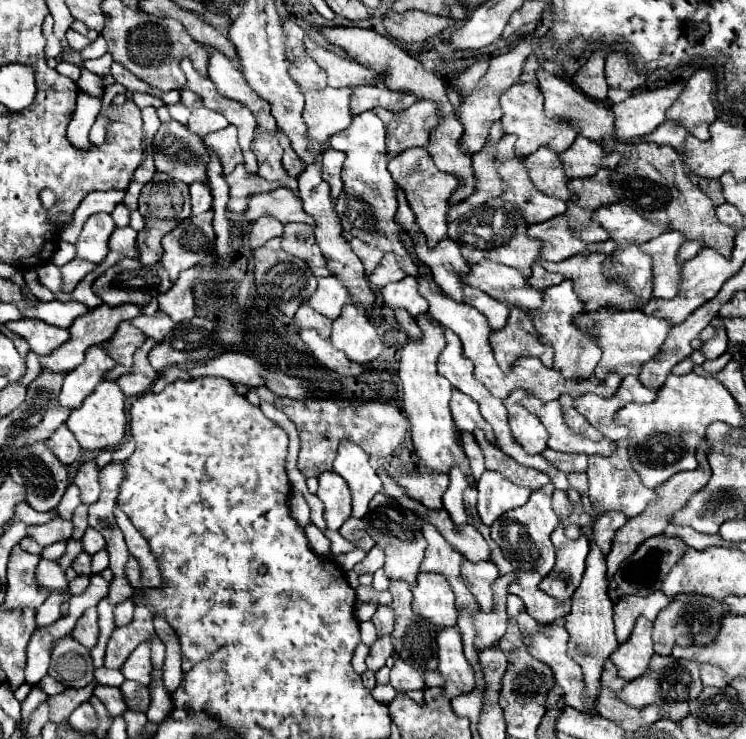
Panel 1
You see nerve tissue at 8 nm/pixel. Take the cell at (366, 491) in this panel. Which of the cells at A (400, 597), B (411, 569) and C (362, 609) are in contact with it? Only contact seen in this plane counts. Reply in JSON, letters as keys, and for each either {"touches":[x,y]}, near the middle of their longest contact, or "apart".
{"A":"apart","B":{"touches":[370,501]},"C":"apart"}

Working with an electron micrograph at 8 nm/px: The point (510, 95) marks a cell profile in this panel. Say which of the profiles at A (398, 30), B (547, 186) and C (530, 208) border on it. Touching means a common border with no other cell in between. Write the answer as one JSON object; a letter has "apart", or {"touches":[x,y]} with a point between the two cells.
{"A":"apart","B":{"touches":[539,148]},"C":{"touches":[514,144]}}

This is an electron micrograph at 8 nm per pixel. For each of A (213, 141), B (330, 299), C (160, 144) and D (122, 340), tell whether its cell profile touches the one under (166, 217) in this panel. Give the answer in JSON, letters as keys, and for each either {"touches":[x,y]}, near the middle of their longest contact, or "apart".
{"A":"apart","B":"apart","C":{"touches":[171,177]},"D":"apart"}

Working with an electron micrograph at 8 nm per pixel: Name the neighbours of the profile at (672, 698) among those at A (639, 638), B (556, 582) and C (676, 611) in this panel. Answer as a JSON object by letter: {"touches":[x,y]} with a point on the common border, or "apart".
{"A":{"touches":[646,669]},"B":"apart","C":{"touches":[662,655]}}

